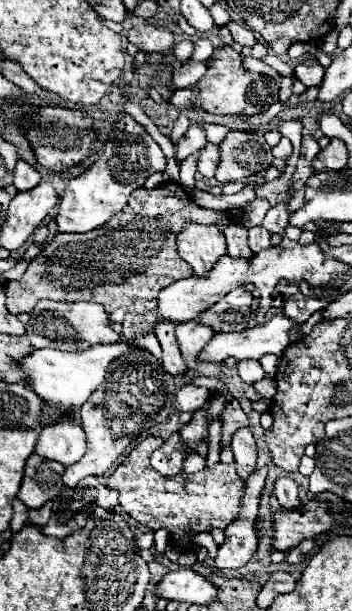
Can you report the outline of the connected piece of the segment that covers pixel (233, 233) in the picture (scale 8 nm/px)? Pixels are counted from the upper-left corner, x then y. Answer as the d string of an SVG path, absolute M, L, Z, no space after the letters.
M231 220L231 224L224 230L227 243L227 254L231 258L249 258L253 254L248 244L248 229L241 226L241 222Z

